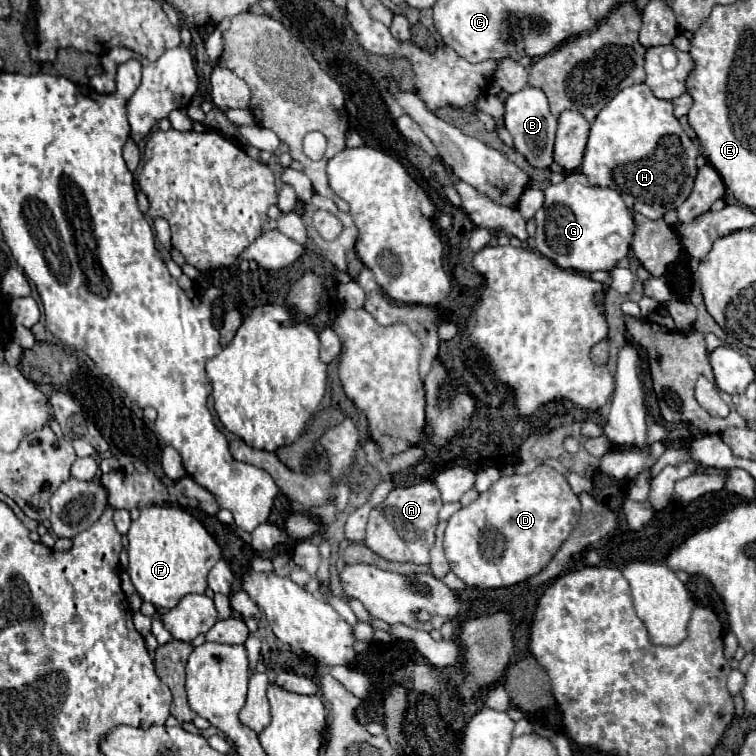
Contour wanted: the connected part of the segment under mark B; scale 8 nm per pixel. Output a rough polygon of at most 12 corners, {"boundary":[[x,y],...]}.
{"boundary":[[540,89],[506,99],[506,129],[530,167],[554,163],[556,117]]}

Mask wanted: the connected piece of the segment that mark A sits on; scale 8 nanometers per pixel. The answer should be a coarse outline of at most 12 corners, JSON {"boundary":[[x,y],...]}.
{"boundary":[[436,481],[394,487],[372,507],[364,545],[428,565],[442,497]]}

